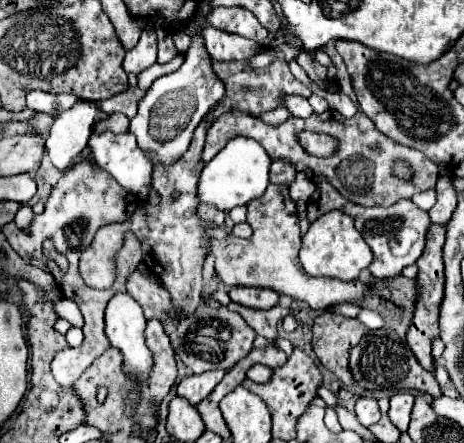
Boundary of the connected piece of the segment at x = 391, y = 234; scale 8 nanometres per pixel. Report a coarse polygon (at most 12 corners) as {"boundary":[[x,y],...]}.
{"boundary":[[318,181],[312,223],[330,209],[354,219],[374,277],[416,263],[430,217],[410,199],[362,207]]}

